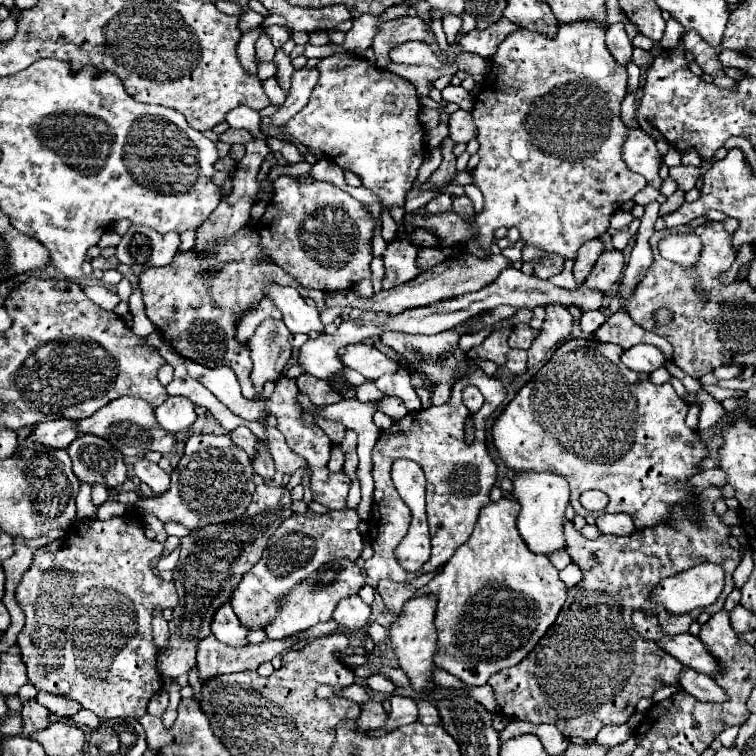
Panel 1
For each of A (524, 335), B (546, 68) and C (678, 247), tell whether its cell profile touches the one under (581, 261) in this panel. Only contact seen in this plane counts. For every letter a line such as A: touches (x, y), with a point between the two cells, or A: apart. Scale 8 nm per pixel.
A: apart
B: touches (584, 243)
C: apart

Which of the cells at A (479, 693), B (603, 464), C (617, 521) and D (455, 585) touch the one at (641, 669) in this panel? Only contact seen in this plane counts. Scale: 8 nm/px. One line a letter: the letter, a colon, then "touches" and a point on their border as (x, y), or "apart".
A: touches (494, 696)
B: touches (668, 514)
C: touches (617, 535)
D: touches (536, 644)

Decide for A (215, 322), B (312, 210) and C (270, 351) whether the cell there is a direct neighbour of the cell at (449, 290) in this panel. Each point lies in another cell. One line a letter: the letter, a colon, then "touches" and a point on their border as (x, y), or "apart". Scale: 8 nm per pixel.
A: touches (326, 306)
B: touches (338, 290)
C: apart

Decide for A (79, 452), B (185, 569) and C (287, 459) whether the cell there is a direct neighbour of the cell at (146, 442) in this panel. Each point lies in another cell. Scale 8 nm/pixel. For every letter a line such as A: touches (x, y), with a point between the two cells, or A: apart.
A: touches (106, 441)
B: apart
C: apart

